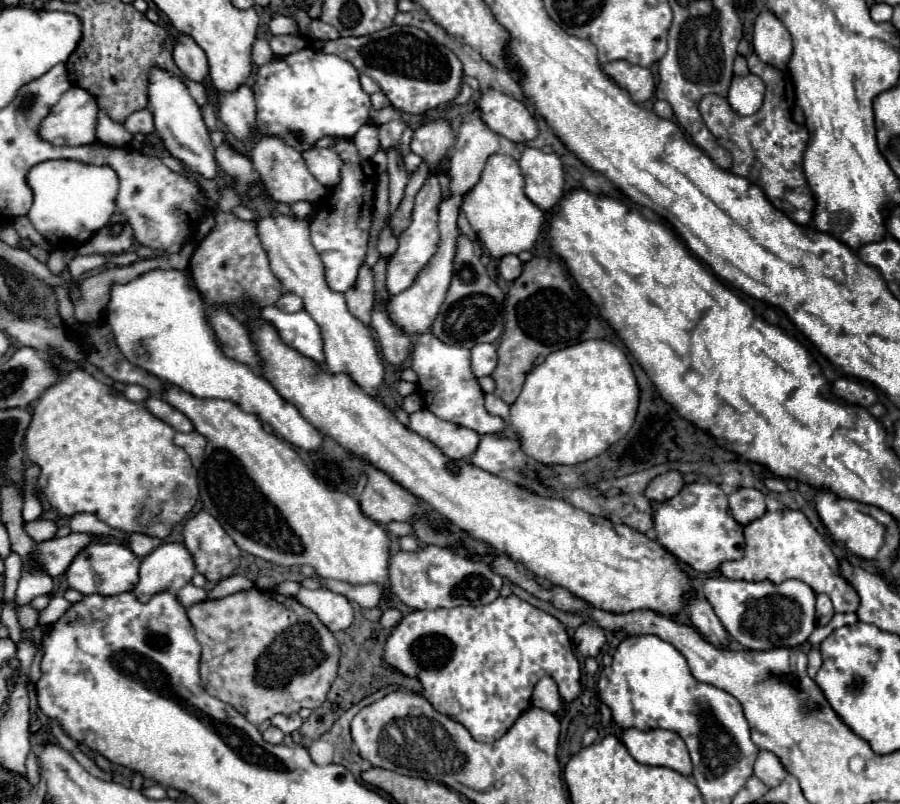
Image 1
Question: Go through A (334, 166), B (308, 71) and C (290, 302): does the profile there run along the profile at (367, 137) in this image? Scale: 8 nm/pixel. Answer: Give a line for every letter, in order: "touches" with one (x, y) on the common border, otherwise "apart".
A: apart
B: touches (359, 128)
C: apart

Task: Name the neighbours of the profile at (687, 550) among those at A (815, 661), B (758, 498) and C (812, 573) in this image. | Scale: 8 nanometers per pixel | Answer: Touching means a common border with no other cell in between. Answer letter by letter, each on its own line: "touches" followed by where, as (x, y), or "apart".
A: apart
B: touches (731, 511)
C: touches (743, 551)

